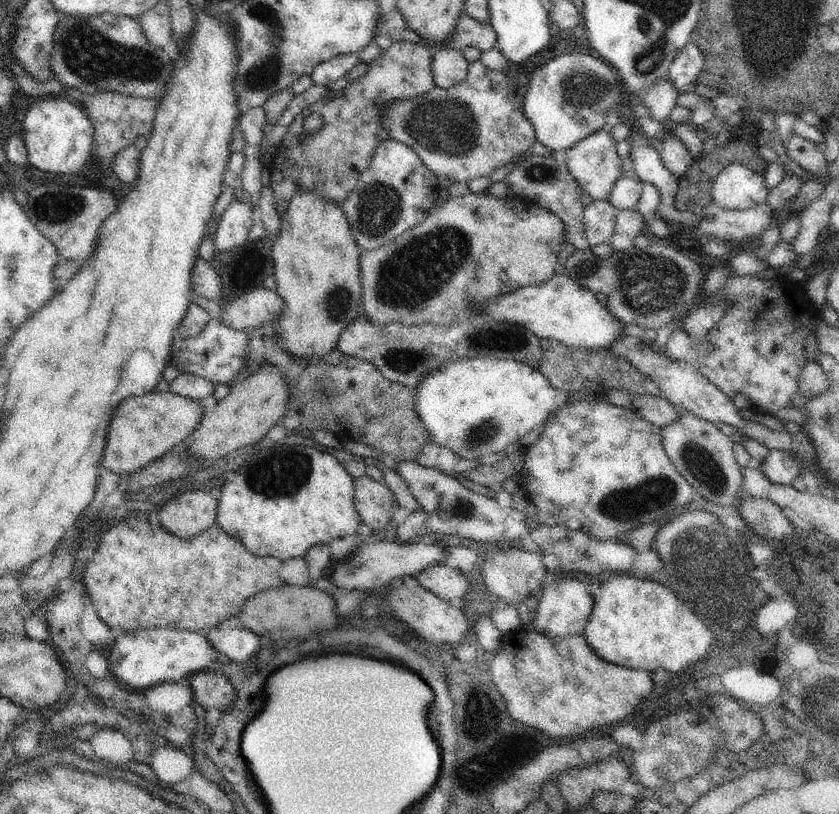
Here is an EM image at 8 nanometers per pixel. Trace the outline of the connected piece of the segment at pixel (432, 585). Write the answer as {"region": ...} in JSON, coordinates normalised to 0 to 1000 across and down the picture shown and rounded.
{"region":[[[520,693],[515,698],[508,698],[498,708],[493,708],[490,715],[535,740],[539,735],[548,735],[555,730],[558,715],[563,715],[563,706]]]}

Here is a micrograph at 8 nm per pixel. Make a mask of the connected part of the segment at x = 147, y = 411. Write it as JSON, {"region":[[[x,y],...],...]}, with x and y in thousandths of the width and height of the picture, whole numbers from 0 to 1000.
{"region":[[[200,479],[200,482],[179,482],[172,486],[160,486],[141,496],[133,506],[133,518],[129,523],[129,543],[124,558],[124,575],[138,582],[162,580],[197,560],[209,549],[216,548],[228,531],[237,523],[243,501],[238,491],[219,489]]]}

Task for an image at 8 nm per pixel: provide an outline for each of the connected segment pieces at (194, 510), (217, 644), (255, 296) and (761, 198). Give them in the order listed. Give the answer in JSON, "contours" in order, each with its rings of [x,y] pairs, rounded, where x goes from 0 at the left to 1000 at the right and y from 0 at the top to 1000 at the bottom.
{"contours":[[[[246,602],[197,611],[190,618],[188,646],[215,662],[231,663],[259,643],[260,627],[260,612]]],[[[278,765],[257,770],[244,778],[244,781],[257,800],[265,803],[265,810],[271,810],[277,816],[296,811],[296,806],[302,806],[308,799],[308,779]]],[[[308,354],[286,364],[277,373],[265,372],[263,385],[257,388],[275,404],[299,410],[315,398],[325,399],[331,396],[336,381],[338,369],[328,357]]],[[[870,199],[851,222],[849,247],[865,258],[893,258],[914,248],[912,214],[901,214],[889,204]]]]}

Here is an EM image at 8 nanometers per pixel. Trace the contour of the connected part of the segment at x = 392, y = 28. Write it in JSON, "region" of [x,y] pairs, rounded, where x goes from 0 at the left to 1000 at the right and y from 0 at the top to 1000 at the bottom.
{"region":[[[470,11],[462,17],[451,20],[443,53],[451,55],[455,61],[460,61],[473,50],[487,50],[509,57],[505,47],[498,44],[493,37],[489,37],[484,25],[479,22],[479,17]]]}

